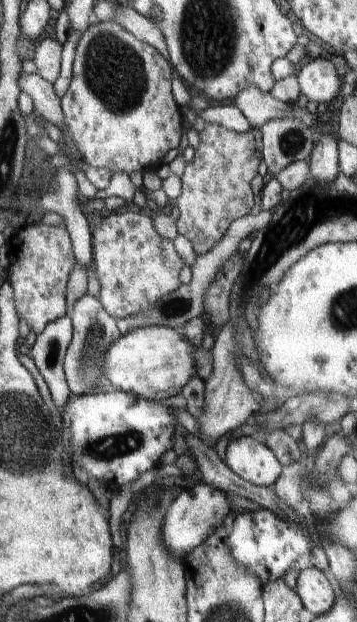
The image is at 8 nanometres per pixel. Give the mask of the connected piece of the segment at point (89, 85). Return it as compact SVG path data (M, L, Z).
M91 22L75 48L69 89L60 97L67 131L77 144L83 161L113 173L157 171L164 164L167 151L177 149L181 141L183 115L172 96L173 78L173 68L167 57L133 37L119 22Z

